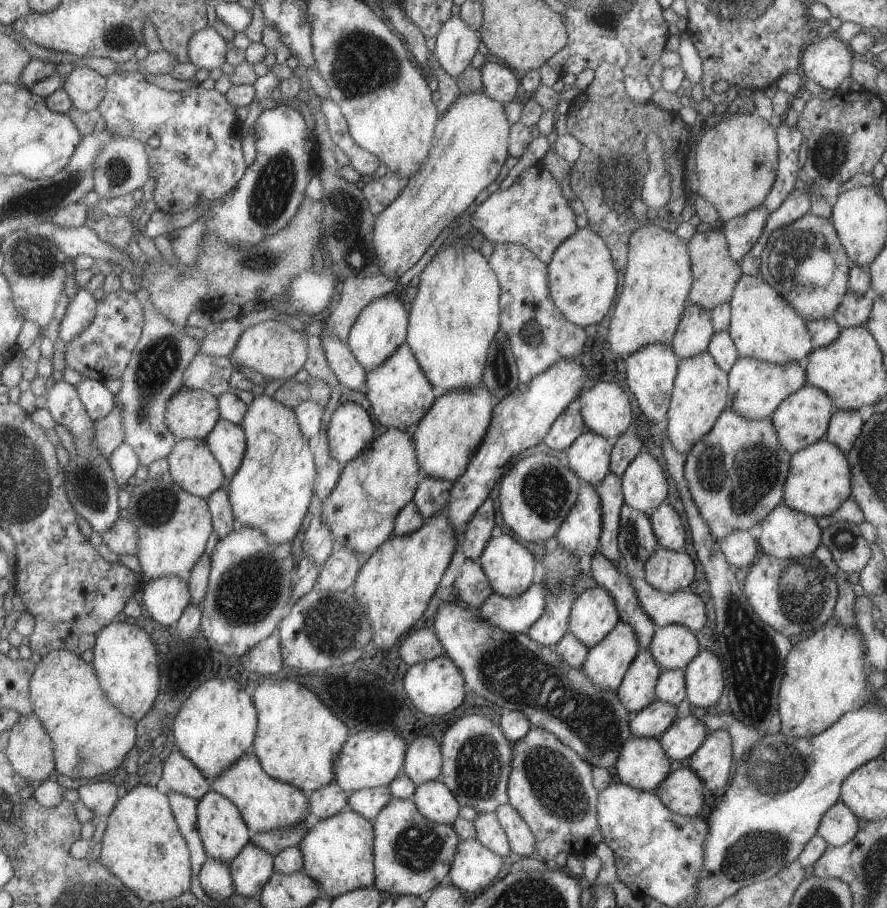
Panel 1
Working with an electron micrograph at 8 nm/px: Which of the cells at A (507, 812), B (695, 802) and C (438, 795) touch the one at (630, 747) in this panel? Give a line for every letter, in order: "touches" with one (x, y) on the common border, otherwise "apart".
A: apart
B: touches (661, 782)
C: apart

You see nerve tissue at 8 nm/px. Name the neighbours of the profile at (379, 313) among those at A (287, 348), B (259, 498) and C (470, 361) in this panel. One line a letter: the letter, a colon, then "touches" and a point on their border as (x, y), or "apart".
A: apart
B: apart
C: touches (406, 326)

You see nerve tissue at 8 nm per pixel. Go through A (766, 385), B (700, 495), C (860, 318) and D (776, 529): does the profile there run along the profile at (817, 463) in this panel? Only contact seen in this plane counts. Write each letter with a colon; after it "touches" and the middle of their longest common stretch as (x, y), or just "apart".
A: apart
B: touches (785, 479)
C: apart
D: touches (798, 511)

